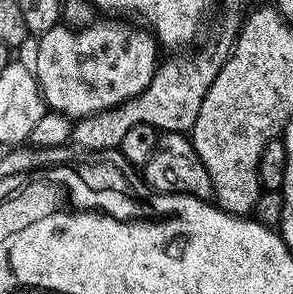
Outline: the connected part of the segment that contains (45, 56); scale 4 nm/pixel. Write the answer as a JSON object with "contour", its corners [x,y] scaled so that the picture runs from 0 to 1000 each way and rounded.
{"contour":[[[212,78],[123,129],[119,259],[126,289],[140,299],[140,333],[177,381],[208,384],[232,405],[328,398],[334,384],[362,384],[372,371],[478,327],[515,282],[522,248],[543,218],[532,143],[512,122],[437,112],[399,85],[345,82],[324,78],[294,99],[259,102]]]}

